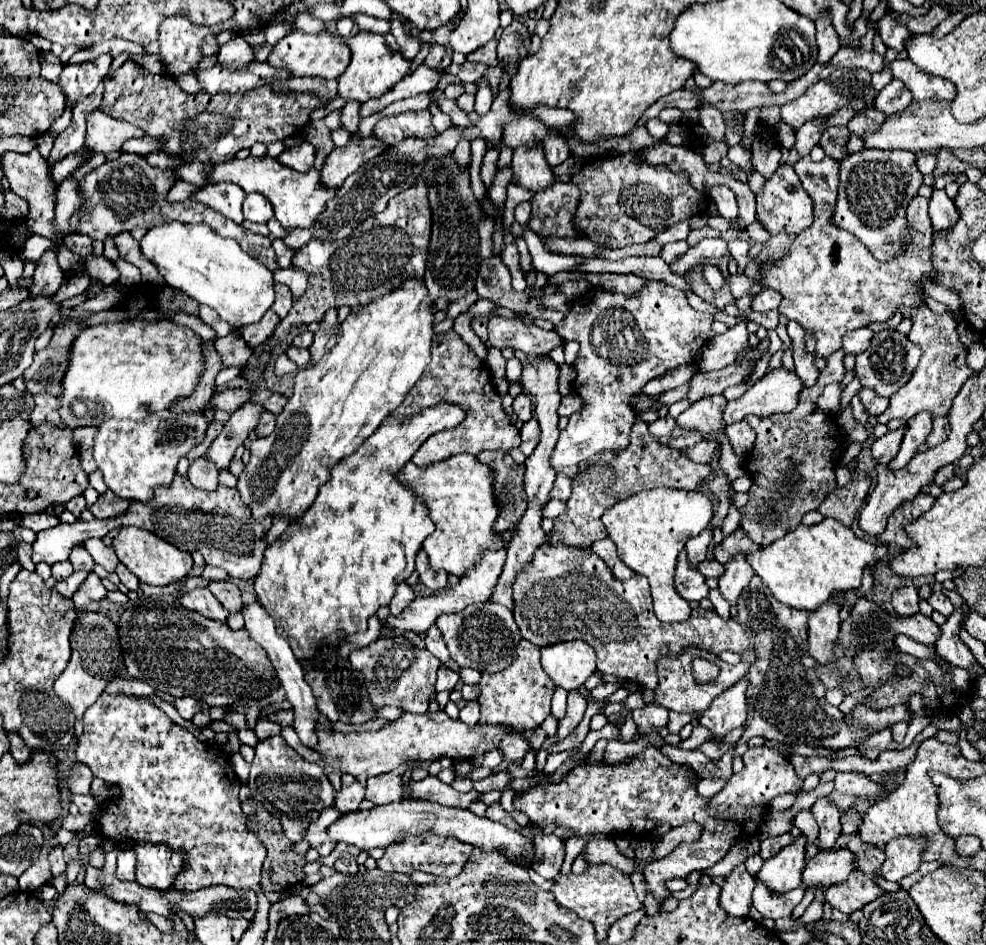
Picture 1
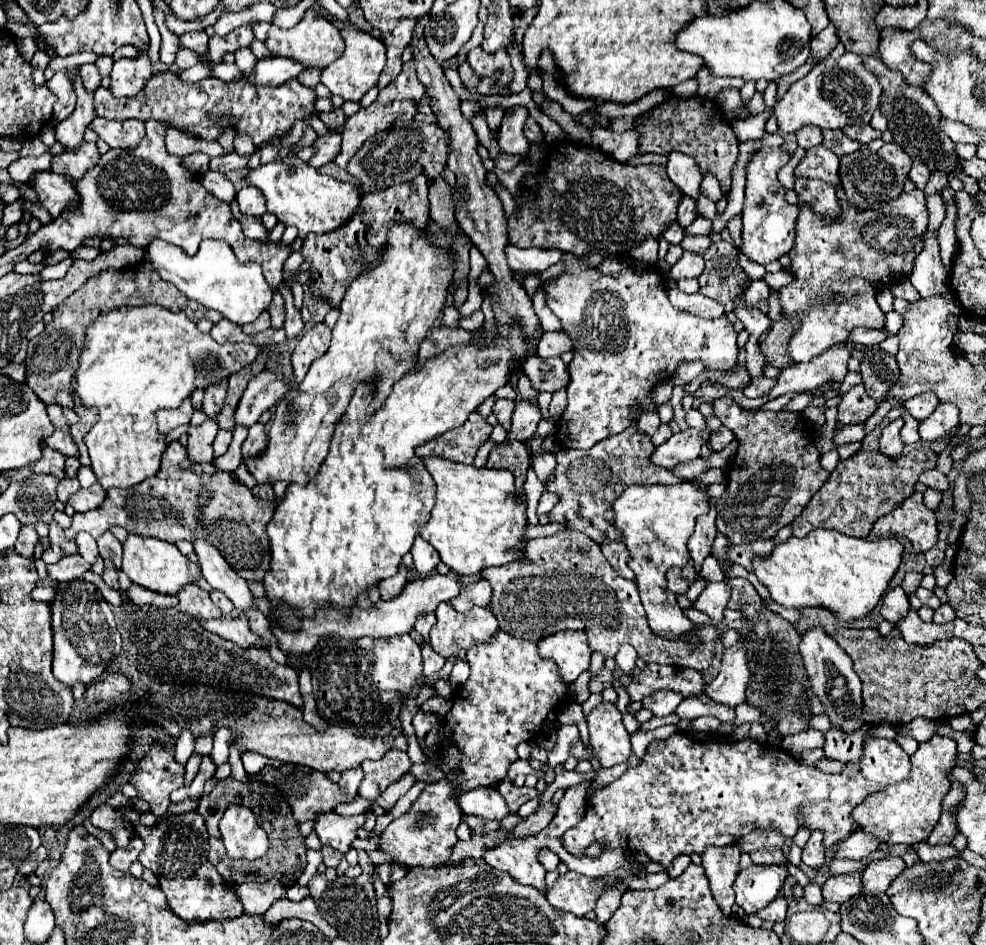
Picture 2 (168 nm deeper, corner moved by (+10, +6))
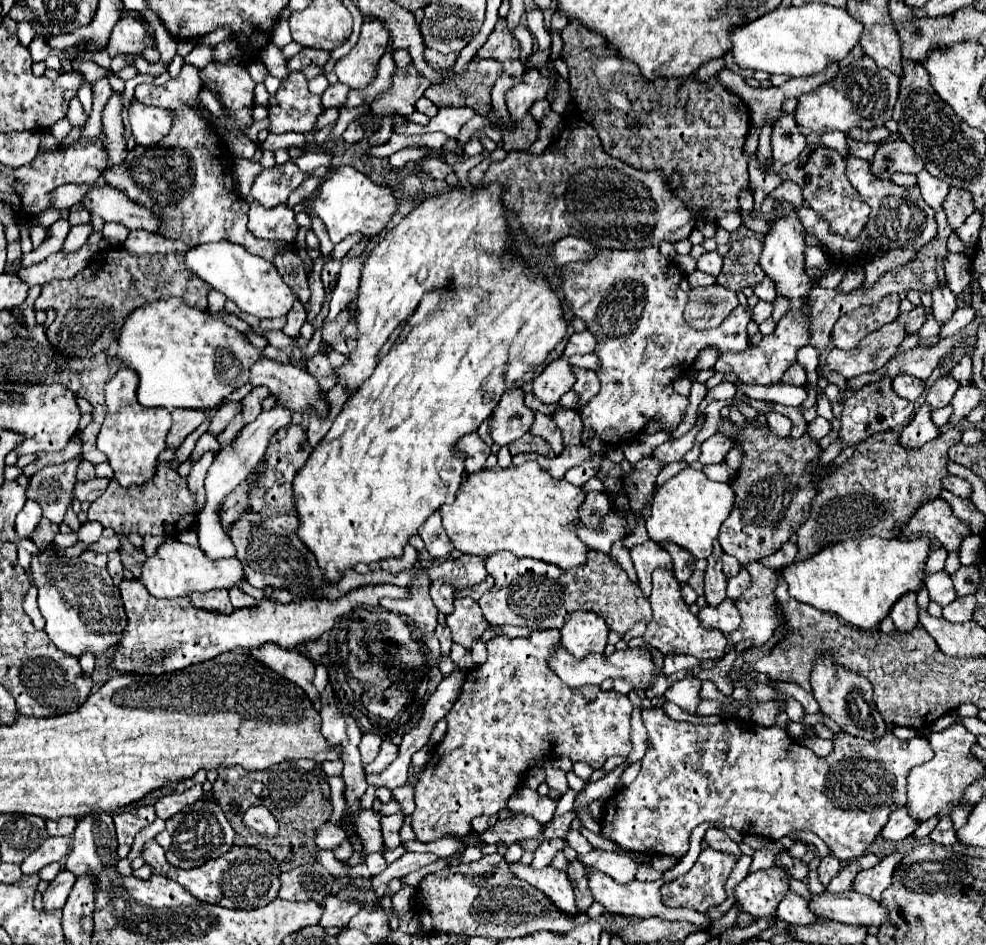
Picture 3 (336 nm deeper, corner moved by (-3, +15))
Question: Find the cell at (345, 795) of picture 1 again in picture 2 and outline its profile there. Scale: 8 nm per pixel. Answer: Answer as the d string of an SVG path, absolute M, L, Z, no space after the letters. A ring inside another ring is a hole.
M352 768L352 770L342 772L342 778L340 778L338 786L340 786L340 790L344 794L350 794L350 800L356 800L360 780L362 780L362 770L360 768Z

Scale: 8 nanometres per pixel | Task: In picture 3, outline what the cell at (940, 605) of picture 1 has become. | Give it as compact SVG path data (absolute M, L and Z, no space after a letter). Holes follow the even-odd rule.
M937 571L925 579L925 587L929 591L929 599L939 603L941 607L953 603L957 599L957 591L947 571Z

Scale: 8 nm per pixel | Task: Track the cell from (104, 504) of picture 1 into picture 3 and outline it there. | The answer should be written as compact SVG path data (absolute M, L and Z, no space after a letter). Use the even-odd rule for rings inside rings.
M95 477L91 481L85 481L85 483L79 483L77 481L75 487L73 487L73 495L79 501L93 503L107 489L107 485L109 485L109 479L99 479L99 477Z

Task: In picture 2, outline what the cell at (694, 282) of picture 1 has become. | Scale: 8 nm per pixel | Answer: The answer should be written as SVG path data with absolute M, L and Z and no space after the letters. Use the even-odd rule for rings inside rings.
M714 242L706 252L704 252L704 272L698 276L700 284L700 294L726 304L734 300L734 296L740 292L738 286L746 280L746 274L742 272L740 264L736 258L739 249L734 244L728 242Z

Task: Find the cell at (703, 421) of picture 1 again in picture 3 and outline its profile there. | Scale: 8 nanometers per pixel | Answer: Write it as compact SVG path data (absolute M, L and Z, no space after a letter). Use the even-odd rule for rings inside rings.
M715 541L713 553L707 559L707 571L705 571L705 599L711 607L723 603L723 599L727 599L725 595L725 587L727 587L727 577L721 569L721 555L723 549L719 545L719 541Z

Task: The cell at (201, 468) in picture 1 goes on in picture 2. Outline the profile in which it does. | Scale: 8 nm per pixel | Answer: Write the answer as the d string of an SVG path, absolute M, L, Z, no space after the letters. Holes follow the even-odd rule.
M206 420L200 426L192 426L188 430L188 446L186 446L186 454L188 460L198 464L198 462L212 462L214 460L214 450L212 450L212 442L216 438L218 432L218 424L214 420Z

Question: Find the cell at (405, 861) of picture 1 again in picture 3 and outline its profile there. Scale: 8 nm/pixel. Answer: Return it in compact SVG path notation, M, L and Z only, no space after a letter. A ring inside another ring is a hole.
M555 629L535 631L527 639L521 639L521 637L515 637L515 639L511 639L511 637L495 637L493 641L487 643L489 659L481 667L473 667L473 671L467 671L467 679L465 679L463 691L461 691L459 699L455 701L451 713L445 717L445 721L447 721L447 733L445 733L443 741L433 749L433 757L429 759L429 763L425 765L425 769L421 771L419 781L415 785L415 811L411 815L411 819L413 819L411 827L417 833L417 839L419 841L427 843L427 841L435 841L435 839L449 837L449 835L463 837L463 835L467 835L471 831L469 829L469 823L471 823L473 817L487 815L487 809L493 809L493 811L505 809L507 799L519 787L523 774L531 769L531 761L535 759L535 751L537 751L537 759L551 759L551 757L557 757L557 743L559 743L559 757L565 755L573 763L581 761L581 763L591 765L593 769L601 769L603 763L605 763L605 759L609 759L611 755L623 755L623 757L627 757L627 753L631 751L631 741L629 741L629 731L631 731L631 725L629 725L629 719L631 719L631 701L625 695L621 695L621 693L617 693L613 689L611 691L603 691L601 687L595 687L595 685L585 685L585 687L579 687L579 689L571 689L571 687L563 685L563 681L559 681L559 677L547 665L547 655L555 647L555 643L559 643L559 639L561 639L561 635Z

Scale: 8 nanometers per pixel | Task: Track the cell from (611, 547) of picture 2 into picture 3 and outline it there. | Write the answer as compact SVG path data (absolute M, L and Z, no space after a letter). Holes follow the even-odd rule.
M645 541L639 547L631 549L631 559L639 577L639 587L643 589L643 595L649 597L651 595L651 573L655 569L673 569L673 561L671 555L655 541Z

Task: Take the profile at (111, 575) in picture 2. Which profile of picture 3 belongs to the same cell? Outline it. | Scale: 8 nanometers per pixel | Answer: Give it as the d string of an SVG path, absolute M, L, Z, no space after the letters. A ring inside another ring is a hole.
M111 551L111 553L109 553L107 571L111 573L115 585L119 585L119 583L123 581L123 565L121 565L121 559L119 559L119 553L117 553L117 551Z

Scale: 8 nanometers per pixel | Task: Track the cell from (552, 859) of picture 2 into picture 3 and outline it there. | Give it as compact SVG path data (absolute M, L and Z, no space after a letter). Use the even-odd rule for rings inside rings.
M549 839L549 841L543 841L535 853L533 853L533 861L531 865L535 869L541 869L541 867L547 867L551 863L551 859L557 855L557 851L565 849L565 841L563 839Z

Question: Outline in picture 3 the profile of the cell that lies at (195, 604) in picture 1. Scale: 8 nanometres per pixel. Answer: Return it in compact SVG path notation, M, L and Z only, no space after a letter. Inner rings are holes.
M211 591L211 593L193 593L189 601L203 609L203 611L217 611L217 613L233 613L233 605L229 601L227 591Z

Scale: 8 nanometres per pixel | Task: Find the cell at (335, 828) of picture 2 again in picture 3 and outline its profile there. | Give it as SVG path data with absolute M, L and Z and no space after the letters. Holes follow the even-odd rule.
M363 809L355 815L353 821L353 829L355 833L359 835L359 839L363 841L363 853L369 855L369 853L383 853L383 833L381 833L381 825L379 825L379 819L381 815L373 809Z

